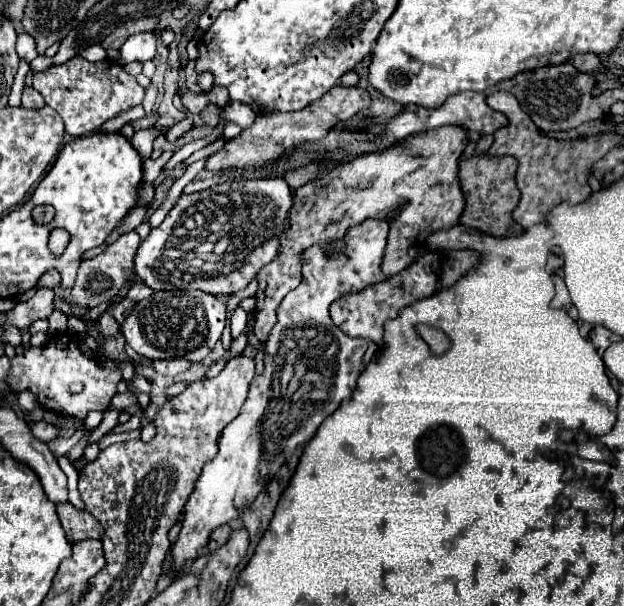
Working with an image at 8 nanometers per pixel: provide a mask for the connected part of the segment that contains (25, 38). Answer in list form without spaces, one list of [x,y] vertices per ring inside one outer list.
[[[19,32],[17,54],[21,58],[25,58],[27,62],[31,62],[37,56],[37,40],[35,40],[35,36],[31,36],[29,32]]]

